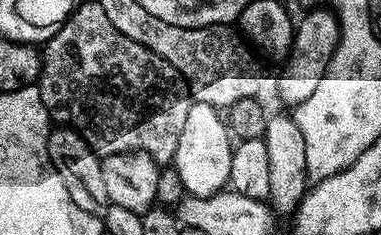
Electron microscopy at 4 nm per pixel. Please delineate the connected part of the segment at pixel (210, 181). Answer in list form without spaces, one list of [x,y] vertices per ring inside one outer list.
[[[191,102],[188,118],[184,120],[184,129],[180,133],[180,145],[176,145],[172,167],[178,171],[183,181],[185,194],[195,199],[212,197],[219,191],[227,190],[230,181],[235,144],[232,142],[227,120],[218,115],[221,114],[217,107]]]

